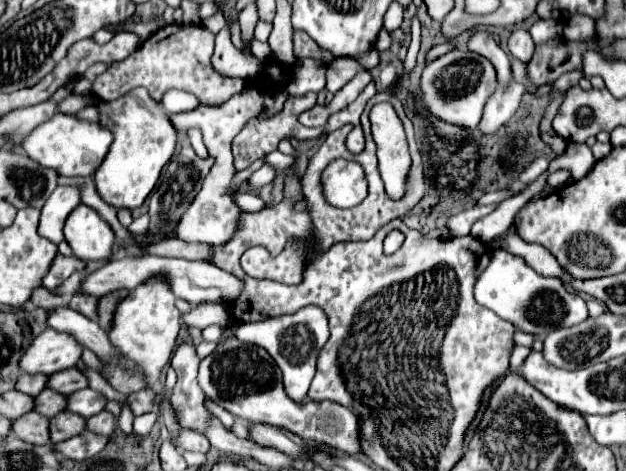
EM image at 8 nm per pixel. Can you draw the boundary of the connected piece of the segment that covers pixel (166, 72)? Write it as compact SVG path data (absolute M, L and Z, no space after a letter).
M166 25L148 37L136 53L128 55L124 61L116 61L98 75L92 85L92 93L102 101L114 101L134 87L146 87L152 99L160 101L168 89L182 89L194 93L204 105L222 105L228 97L238 93L246 81L224 77L212 67L214 39L216 35L202 25Z

